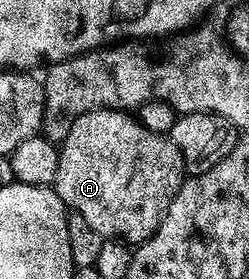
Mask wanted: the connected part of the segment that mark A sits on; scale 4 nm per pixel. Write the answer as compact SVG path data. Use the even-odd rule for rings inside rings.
M92 110L83 116L79 116L79 120L75 120L75 124L71 124L71 132L67 132L65 139L59 143L57 155L59 156L59 168L55 172L52 187L56 190L58 196L65 201L66 207L72 213L83 216L83 220L87 220L87 224L91 224L91 228L95 228L95 232L99 232L102 238L126 244L143 243L157 231L167 208L171 204L171 200L177 195L182 182L187 177L185 161L177 145L166 135L149 131L132 113L123 110Z

